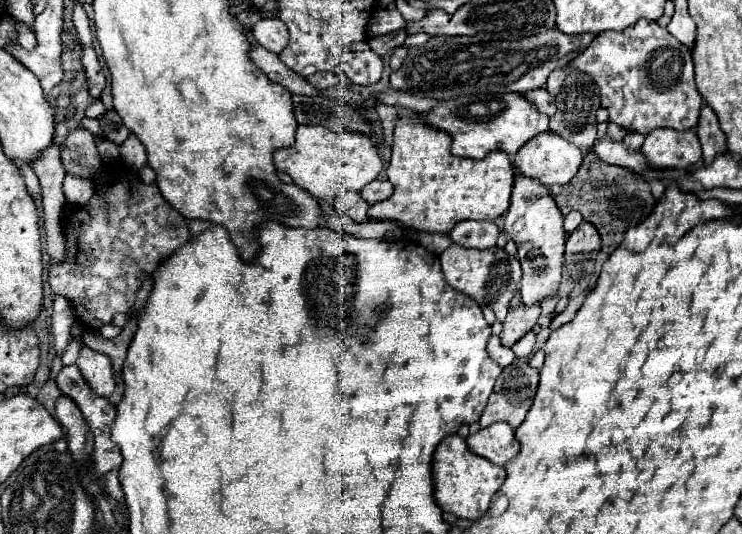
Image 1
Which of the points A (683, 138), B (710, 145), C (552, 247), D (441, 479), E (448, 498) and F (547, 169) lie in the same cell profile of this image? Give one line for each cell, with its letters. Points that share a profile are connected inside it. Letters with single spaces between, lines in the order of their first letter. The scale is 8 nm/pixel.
A
B
C
D E
F

